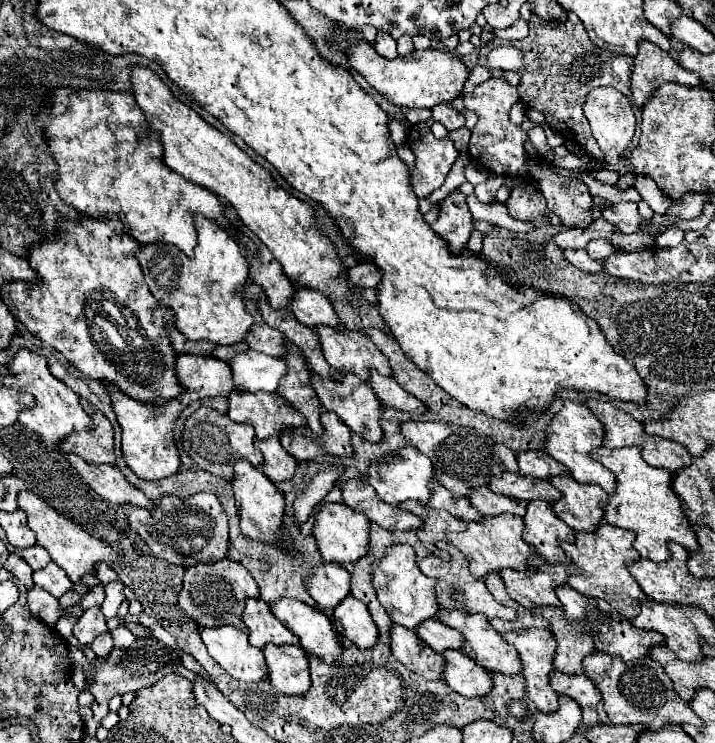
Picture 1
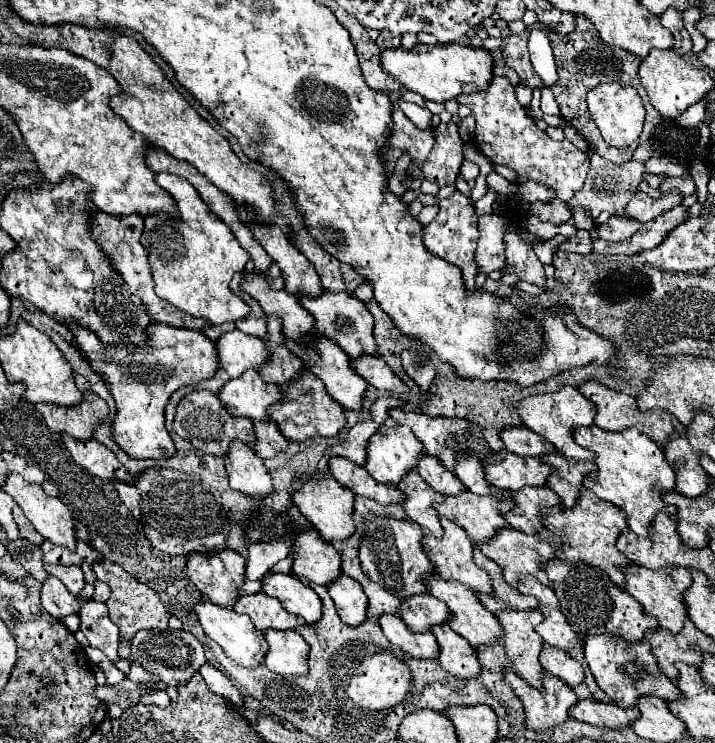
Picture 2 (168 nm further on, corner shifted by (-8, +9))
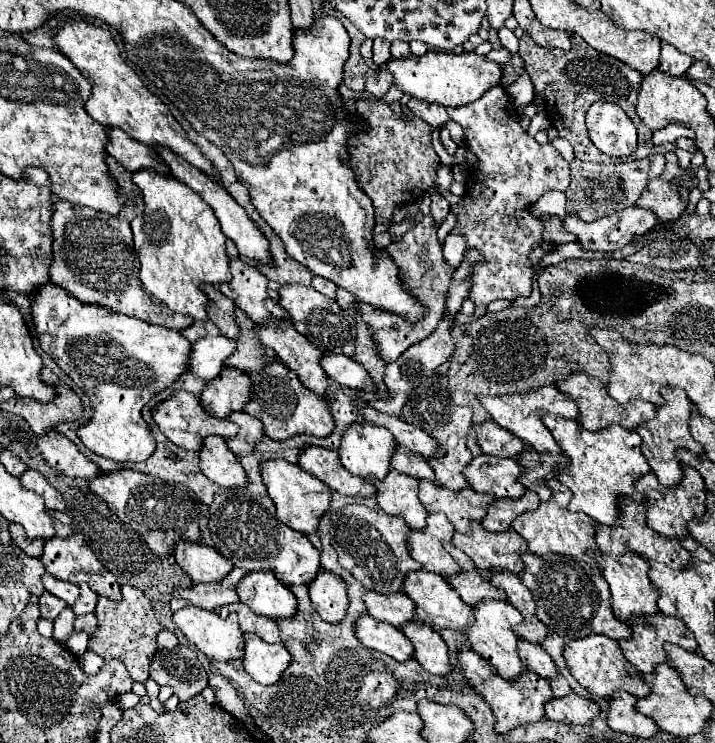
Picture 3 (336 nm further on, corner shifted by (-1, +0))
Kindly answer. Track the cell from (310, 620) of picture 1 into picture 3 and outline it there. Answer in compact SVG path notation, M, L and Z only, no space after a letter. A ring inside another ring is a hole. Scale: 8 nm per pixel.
M270 571L248 573L238 585L238 595L240 601L258 615L272 619L296 617L294 593Z

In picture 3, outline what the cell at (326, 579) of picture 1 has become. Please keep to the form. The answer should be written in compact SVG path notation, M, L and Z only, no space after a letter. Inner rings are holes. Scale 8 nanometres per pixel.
M246 487L224 489L216 493L210 505L210 531L216 549L234 563L248 571L272 571L284 585L308 585L320 571L320 553L304 533L284 525L274 511L270 497L256 497Z

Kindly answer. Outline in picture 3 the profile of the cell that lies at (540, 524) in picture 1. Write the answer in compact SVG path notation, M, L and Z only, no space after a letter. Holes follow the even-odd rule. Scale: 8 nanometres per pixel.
M526 491L520 499L496 499L490 505L486 517L482 519L482 527L492 533L504 533L510 529L512 521L518 515L526 511L534 511L538 509L538 505L540 505L540 499L534 491Z

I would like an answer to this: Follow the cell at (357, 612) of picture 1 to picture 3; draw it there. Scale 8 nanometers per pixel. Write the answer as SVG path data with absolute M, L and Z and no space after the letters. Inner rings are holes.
M320 571L316 579L308 585L310 599L318 615L328 623L340 623L344 619L344 613L348 609L348 593L344 581L330 573Z

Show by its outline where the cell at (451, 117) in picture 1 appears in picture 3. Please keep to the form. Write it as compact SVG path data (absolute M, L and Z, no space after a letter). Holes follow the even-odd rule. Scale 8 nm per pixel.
M412 97L412 99L408 101L408 109L410 109L416 117L424 119L426 123L430 123L432 127L442 127L442 125L448 121L446 107L442 107L442 105L438 105L438 103L424 103L424 101Z

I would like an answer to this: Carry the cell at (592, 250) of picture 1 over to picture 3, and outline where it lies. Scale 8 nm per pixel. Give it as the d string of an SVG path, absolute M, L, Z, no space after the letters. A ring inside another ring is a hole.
M628 207L592 223L580 221L578 217L570 215L566 215L564 219L566 231L574 233L578 241L582 241L582 245L590 251L618 251L632 239L642 237L656 223L656 215L638 207Z

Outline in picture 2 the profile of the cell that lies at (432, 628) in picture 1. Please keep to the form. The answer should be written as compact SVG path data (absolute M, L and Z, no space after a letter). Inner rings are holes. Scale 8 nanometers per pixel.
M417 594L407 600L401 600L399 606L399 616L401 620L417 632L427 632L431 630L433 624L443 624L447 622L447 606L437 600L431 594Z

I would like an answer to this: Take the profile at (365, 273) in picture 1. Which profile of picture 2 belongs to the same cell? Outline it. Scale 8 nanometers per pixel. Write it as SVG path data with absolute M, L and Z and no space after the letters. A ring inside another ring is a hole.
M343 264L343 268L339 268L339 272L341 272L343 282L345 282L345 286L347 286L347 290L349 290L349 292L353 292L359 284L363 284L363 278L361 278L361 276L351 268L351 266Z

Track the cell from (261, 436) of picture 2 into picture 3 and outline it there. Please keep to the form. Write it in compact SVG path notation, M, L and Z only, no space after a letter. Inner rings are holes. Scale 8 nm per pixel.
M240 411L240 413L230 413L228 419L240 427L238 435L226 441L228 447L230 447L232 453L238 455L238 457L250 455L250 453L256 449L256 445L262 441L262 437L264 437L264 427L260 425L260 419L250 417L250 415L244 413L244 411Z

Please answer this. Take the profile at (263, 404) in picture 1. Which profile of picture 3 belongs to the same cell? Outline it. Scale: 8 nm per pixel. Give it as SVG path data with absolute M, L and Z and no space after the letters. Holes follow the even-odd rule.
M224 367L216 379L206 383L200 395L200 403L204 411L208 411L210 415L228 419L228 413L244 409L244 405L250 399L250 393L252 393L250 377L240 373L238 369Z

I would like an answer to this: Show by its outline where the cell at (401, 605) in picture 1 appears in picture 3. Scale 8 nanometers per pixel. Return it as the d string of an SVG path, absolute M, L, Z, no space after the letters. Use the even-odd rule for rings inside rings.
M346 505L332 517L332 545L338 553L338 563L350 571L368 591L380 595L402 591L404 577L410 571L420 571L422 565L414 561L406 549L410 527L402 517L384 513L382 509L368 509L366 505Z

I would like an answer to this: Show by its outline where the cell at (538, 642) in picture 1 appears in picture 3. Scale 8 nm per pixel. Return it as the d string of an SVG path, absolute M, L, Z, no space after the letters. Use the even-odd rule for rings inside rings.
M486 599L486 601L480 601L474 607L474 617L476 617L474 625L464 631L464 637L470 641L472 649L476 653L480 653L486 661L490 661L490 665L494 665L496 673L500 677L504 677L506 681L514 681L516 677L522 677L526 667L518 657L518 641L520 641L520 637L514 631L514 625L520 625L520 621L522 621L522 613L516 611L512 605L508 605L504 601Z

